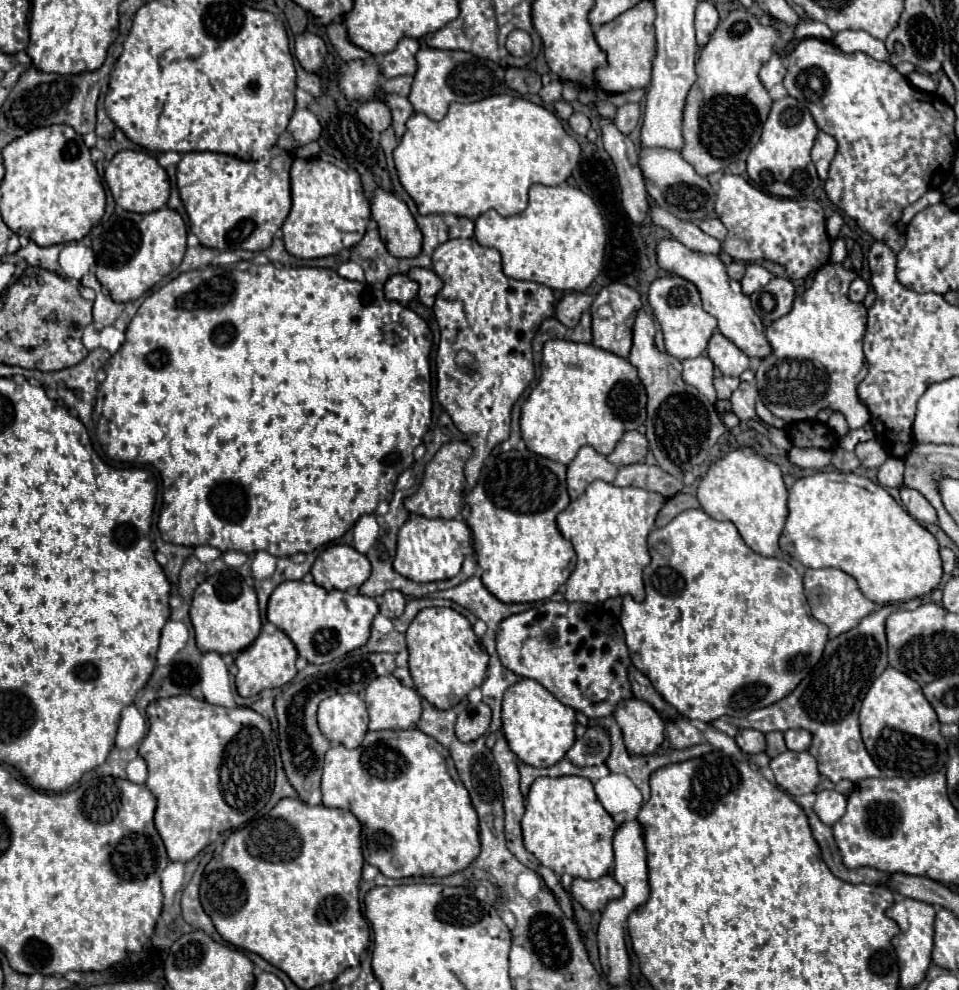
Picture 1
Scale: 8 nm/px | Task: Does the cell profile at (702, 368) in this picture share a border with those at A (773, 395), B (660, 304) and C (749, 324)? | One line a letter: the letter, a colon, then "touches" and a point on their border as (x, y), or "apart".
A: apart
B: touches (694, 357)
C: apart

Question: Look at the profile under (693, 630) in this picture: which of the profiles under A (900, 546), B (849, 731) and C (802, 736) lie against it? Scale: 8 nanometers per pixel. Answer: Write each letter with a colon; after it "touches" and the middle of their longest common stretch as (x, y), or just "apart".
A: touches (787, 557)
B: touches (763, 706)
C: apart

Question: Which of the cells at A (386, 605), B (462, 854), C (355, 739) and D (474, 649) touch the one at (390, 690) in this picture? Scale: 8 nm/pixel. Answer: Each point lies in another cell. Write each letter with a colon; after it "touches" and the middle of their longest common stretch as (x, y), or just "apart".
A: apart
B: touches (391, 729)
C: touches (366, 710)
D: touches (418, 693)

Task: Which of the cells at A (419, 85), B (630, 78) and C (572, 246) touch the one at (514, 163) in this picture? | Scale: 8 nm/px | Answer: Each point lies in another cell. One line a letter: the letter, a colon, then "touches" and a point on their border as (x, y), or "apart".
A: touches (458, 102)
B: apart
C: touches (526, 205)

